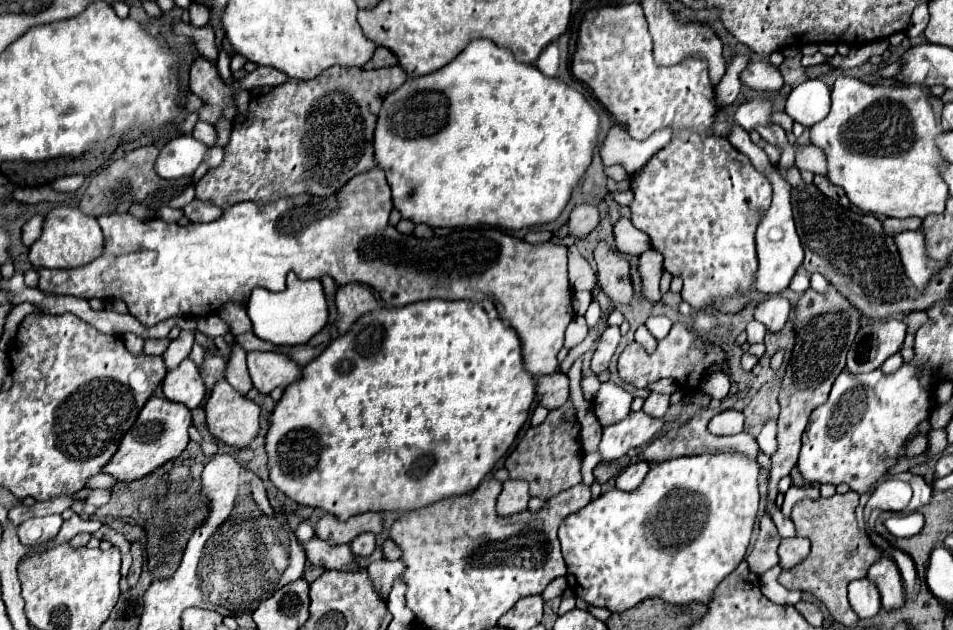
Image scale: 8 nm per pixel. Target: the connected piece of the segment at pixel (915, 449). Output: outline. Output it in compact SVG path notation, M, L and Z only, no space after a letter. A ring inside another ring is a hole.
M915 435L915 439L909 443L909 447L907 447L907 459L913 459L913 457L917 457L917 455L923 455L925 453L925 449L927 449L927 437L925 435Z

